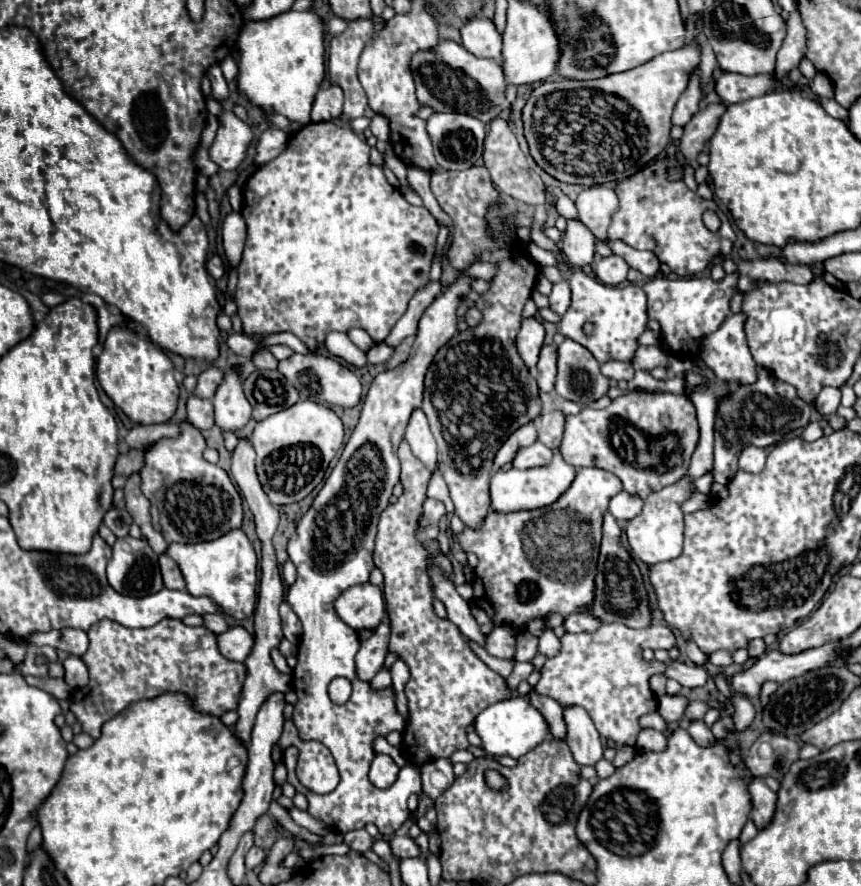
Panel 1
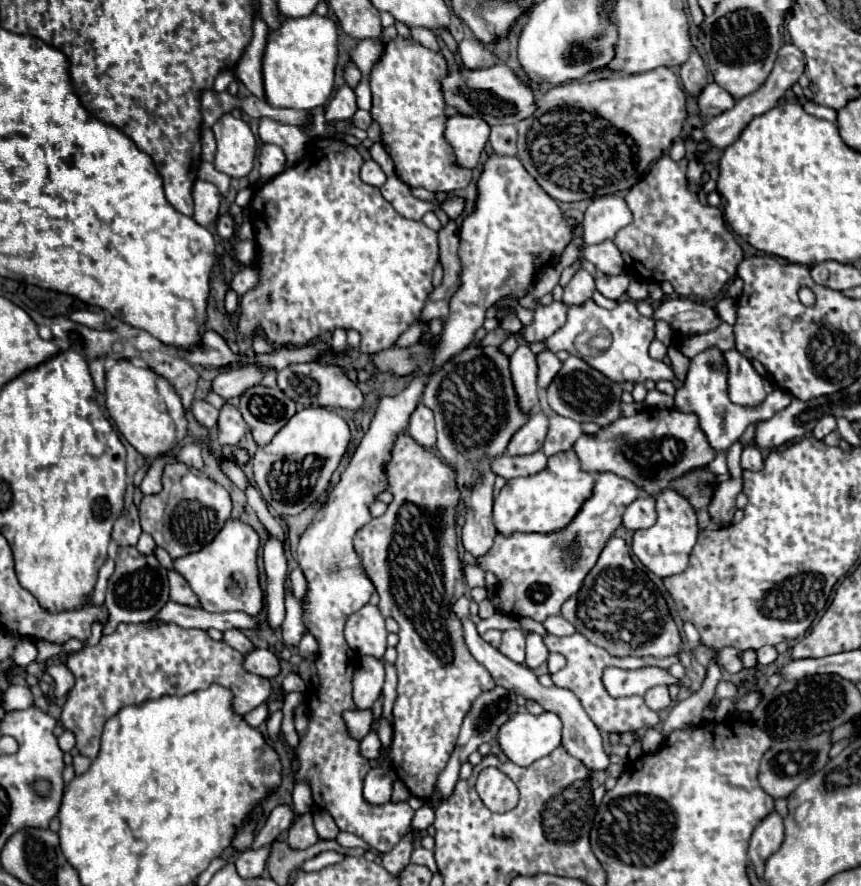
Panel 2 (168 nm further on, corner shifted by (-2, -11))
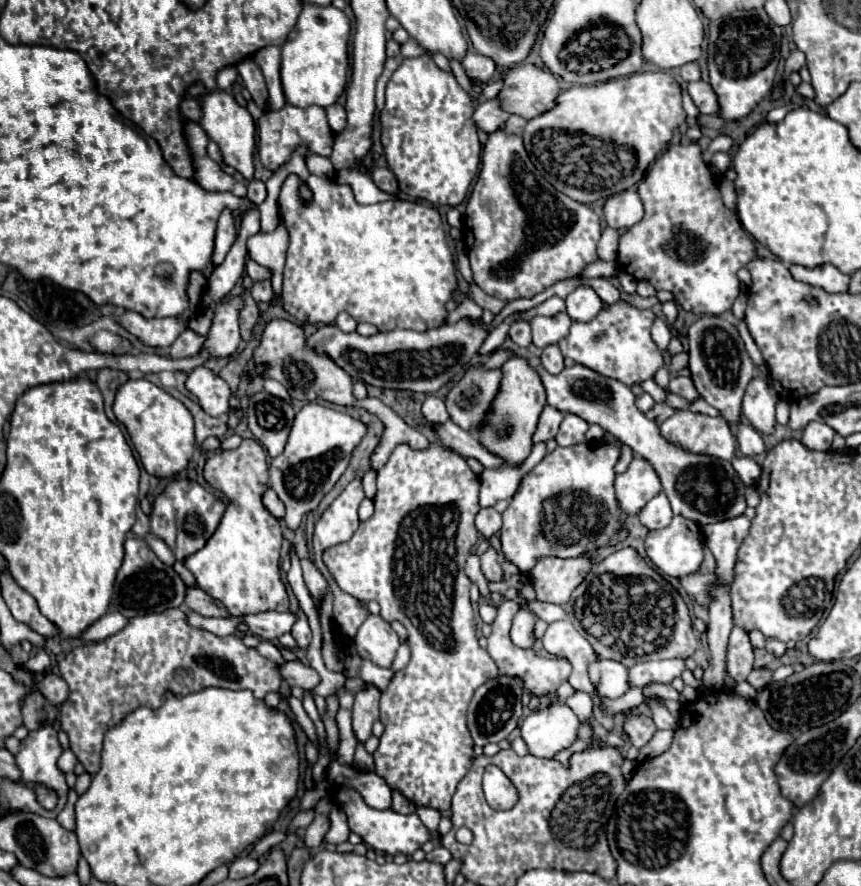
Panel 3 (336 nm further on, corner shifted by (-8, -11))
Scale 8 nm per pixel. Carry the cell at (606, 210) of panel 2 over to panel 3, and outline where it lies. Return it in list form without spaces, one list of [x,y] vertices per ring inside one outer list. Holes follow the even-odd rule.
[[[628,188],[620,194],[614,194],[604,204],[604,216],[612,228],[630,228],[638,224],[644,216],[642,200],[636,188]]]

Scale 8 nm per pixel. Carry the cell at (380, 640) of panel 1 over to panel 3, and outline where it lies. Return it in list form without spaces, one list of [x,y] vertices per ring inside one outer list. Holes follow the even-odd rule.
[[[368,686],[366,690],[360,690],[356,696],[354,708],[352,708],[352,730],[358,742],[366,742],[372,736],[372,724],[378,718],[378,700],[380,690],[376,686]]]

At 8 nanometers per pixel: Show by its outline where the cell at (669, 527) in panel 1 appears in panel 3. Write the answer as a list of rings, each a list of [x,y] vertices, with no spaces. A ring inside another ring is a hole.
[[[674,516],[672,522],[666,528],[648,532],[646,554],[654,562],[654,566],[660,568],[668,576],[682,578],[682,576],[694,574],[700,568],[702,560],[704,560],[704,536],[702,536],[702,530],[692,520],[682,518],[682,516]]]

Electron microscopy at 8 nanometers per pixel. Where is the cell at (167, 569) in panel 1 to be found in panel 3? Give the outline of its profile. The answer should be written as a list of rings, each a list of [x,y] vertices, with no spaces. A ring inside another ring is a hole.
[[[188,588],[186,594],[186,606],[202,616],[230,616],[222,604],[218,606],[216,600],[212,600],[204,590],[200,588]]]

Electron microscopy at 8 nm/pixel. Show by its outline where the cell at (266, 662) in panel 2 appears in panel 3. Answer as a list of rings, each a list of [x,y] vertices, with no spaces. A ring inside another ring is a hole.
[[[286,662],[284,666],[278,666],[278,670],[290,686],[300,686],[302,690],[312,690],[314,686],[320,684],[320,674],[314,668],[304,666],[302,662]]]

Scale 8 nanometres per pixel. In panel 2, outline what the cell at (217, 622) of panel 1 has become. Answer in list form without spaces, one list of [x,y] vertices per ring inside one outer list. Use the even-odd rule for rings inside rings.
[[[226,630],[226,632],[224,632],[224,642],[230,644],[232,648],[236,648],[236,650],[242,652],[242,654],[246,654],[246,652],[250,652],[250,650],[254,648],[252,642],[250,642],[240,630]]]

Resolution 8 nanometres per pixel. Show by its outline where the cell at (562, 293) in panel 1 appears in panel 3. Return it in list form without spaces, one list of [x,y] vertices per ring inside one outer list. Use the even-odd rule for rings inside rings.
[[[560,312],[556,316],[544,318],[544,316],[536,316],[530,326],[532,326],[532,336],[534,336],[534,344],[544,348],[550,344],[556,344],[558,340],[566,338],[566,332],[570,330],[570,316],[566,312]]]

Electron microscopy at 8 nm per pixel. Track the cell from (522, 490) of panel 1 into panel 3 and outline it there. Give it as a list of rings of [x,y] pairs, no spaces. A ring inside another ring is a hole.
[[[616,438],[608,444],[582,442],[570,448],[558,446],[522,478],[522,484],[502,514],[504,526],[500,530],[502,552],[520,572],[528,574],[542,556],[586,556],[628,538],[622,508],[618,508],[614,494],[614,466],[620,458],[620,446],[622,442]]]

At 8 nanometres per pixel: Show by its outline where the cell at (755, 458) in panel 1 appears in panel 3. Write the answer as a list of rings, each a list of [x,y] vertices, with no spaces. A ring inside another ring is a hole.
[[[738,422],[734,426],[734,432],[736,432],[740,454],[744,454],[744,456],[758,456],[758,454],[762,454],[766,450],[764,442],[762,442],[762,436],[752,426]]]

